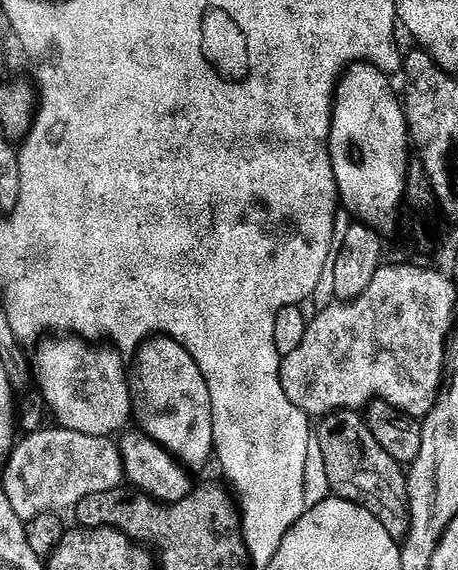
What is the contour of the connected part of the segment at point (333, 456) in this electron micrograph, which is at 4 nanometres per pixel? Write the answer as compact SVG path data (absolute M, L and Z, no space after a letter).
M330 417L319 422L316 440L323 457L323 473L331 496L360 505L372 513L388 529L396 541L406 538L410 532L410 499L406 495L407 472L403 464L392 461L376 441L369 426L358 423L341 423L341 418Z

